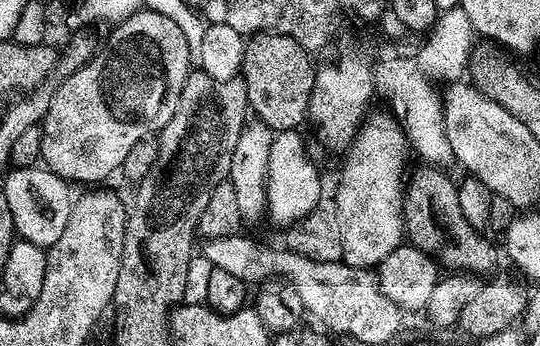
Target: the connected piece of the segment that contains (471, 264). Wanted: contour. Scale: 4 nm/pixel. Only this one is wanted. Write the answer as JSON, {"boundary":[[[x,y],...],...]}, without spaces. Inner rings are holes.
{"boundary":[[[421,167],[413,174],[408,174],[407,184],[403,189],[404,236],[408,244],[417,249],[424,249],[430,255],[439,256],[440,262],[449,271],[468,271],[478,275],[493,261],[497,249],[484,236],[482,230],[467,223],[467,215],[463,215],[463,207],[459,207],[457,185],[447,174],[441,173],[437,167]]]}

